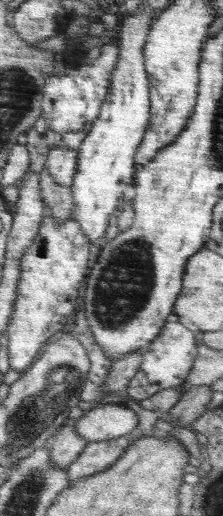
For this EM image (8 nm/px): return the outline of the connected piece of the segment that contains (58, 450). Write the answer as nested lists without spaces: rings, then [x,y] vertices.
[[[73,422],[58,429],[55,437],[50,450],[50,462],[58,468],[66,469],[83,452],[88,442],[75,432]]]

